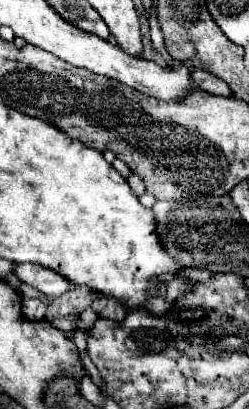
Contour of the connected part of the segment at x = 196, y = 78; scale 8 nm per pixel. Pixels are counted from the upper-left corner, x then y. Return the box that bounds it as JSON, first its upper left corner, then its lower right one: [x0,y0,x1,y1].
[190,70,232,96]

